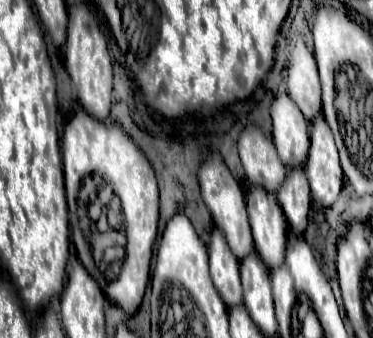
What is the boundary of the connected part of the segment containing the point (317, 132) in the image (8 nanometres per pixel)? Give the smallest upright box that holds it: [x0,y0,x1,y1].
[305,115,343,207]

